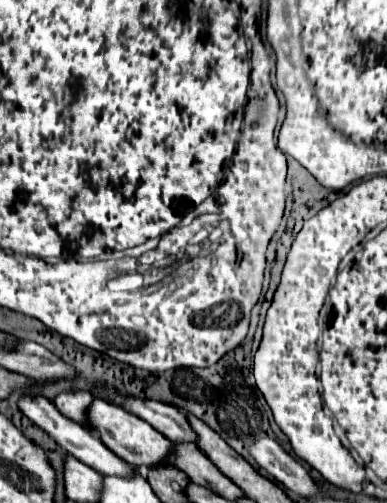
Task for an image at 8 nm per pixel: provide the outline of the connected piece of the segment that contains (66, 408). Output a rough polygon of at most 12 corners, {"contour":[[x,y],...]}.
{"contour":[[62,392],[54,404],[62,416],[84,428],[88,422],[90,392]]}

